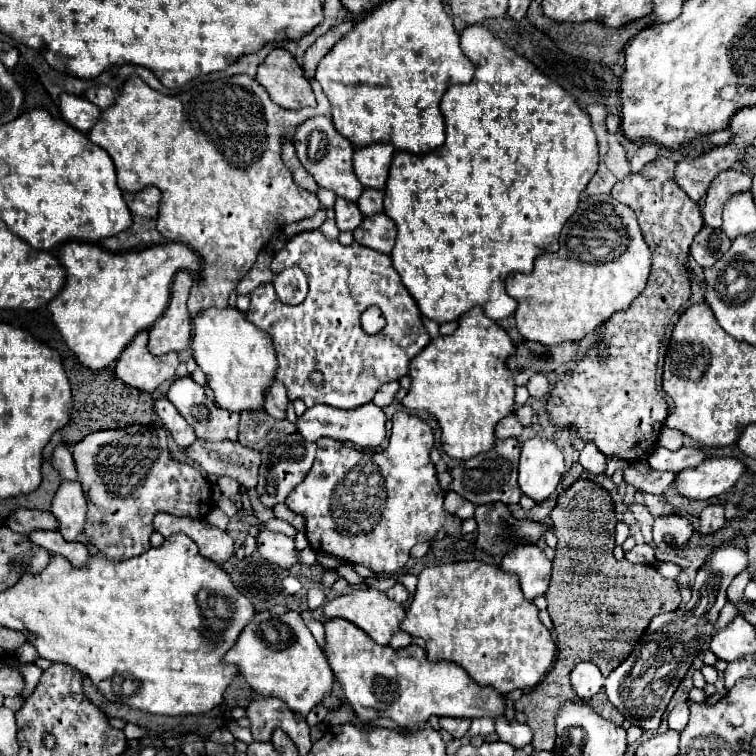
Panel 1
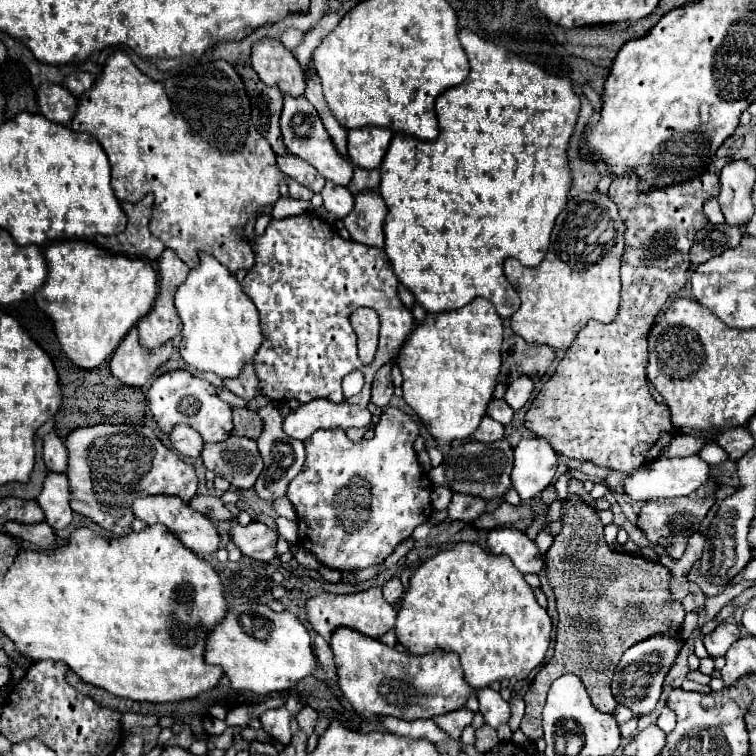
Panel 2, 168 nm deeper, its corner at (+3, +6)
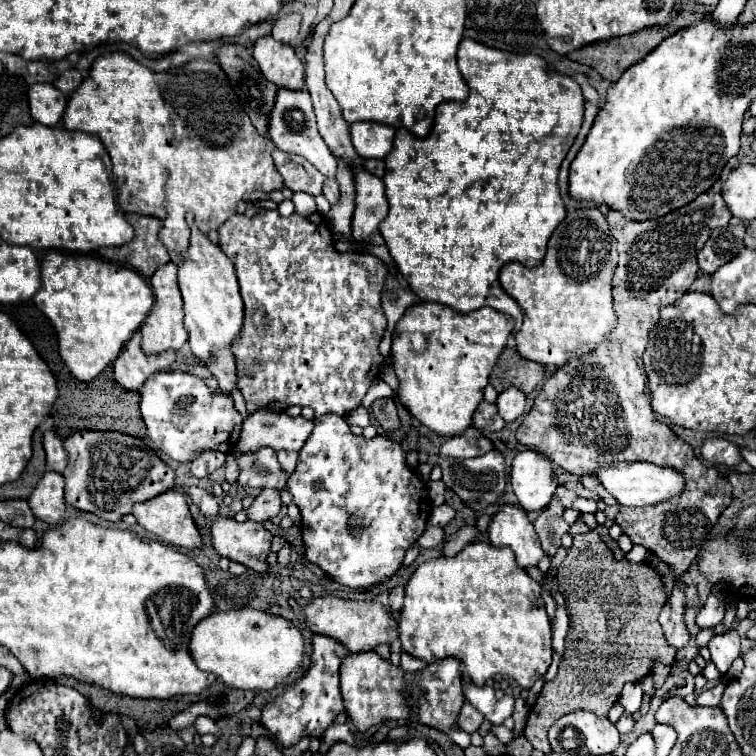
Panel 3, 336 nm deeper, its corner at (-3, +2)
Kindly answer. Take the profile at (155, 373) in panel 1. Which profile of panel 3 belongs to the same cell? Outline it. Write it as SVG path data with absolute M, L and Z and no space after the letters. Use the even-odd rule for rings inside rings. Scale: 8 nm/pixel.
M136 330L134 336L118 354L118 358L114 360L114 378L126 390L140 390L152 374L172 366L174 360L176 360L174 350L166 350L164 354L154 356L144 354L140 348L140 332Z

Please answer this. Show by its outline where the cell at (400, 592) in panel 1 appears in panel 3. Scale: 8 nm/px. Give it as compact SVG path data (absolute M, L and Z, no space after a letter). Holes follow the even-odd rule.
M394 586L390 592L390 610L400 612L402 602L404 602L404 586Z

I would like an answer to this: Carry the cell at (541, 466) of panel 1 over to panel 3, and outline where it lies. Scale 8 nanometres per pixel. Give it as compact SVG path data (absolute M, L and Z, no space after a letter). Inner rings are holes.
M522 450L514 462L510 472L512 490L524 510L544 510L556 492L558 480L552 470L552 462L536 452Z

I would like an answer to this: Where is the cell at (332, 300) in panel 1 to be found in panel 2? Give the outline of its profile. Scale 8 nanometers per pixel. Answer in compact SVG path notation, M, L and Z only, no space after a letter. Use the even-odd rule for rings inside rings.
M304 212L300 216L290 216L282 220L272 218L264 234L254 236L252 250L256 254L256 264L246 272L246 278L242 280L242 290L254 302L264 332L264 342L254 356L254 368L260 380L260 394L276 402L298 400L300 404L308 404L312 400L326 398L334 404L346 402L366 408L370 404L372 376L380 366L396 358L406 336L416 326L412 312L398 298L398 278L392 272L386 252L382 248L364 246L354 240L340 238L328 226L328 222L324 222L314 212ZM362 306L376 310L380 318L380 340L372 364L362 364L358 360L356 334L350 326L350 314ZM352 370L360 370L366 384L360 394L346 398L342 392L342 378Z

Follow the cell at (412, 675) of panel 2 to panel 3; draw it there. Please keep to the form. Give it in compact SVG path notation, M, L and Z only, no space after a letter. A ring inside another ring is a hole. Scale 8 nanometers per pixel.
M374 650L348 654L340 668L340 690L344 698L344 708L352 718L358 732L380 724L382 720L410 718L446 732L460 748L468 748L468 734L458 730L456 716L466 702L462 692L462 662L454 656L436 660L422 670L406 672L402 666L394 666L390 660L380 658Z

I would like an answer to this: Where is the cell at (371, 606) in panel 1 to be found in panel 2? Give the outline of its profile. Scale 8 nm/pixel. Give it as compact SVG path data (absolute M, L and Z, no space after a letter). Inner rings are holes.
M378 586L364 590L364 592L358 592L358 594L344 594L344 596L318 594L318 596L312 596L306 602L306 614L308 614L308 622L314 628L314 632L318 632L324 640L330 640L332 632L340 626L358 630L370 638L380 638L382 634L392 630L394 622L396 622L396 610L392 604L388 604L384 600L382 590Z

